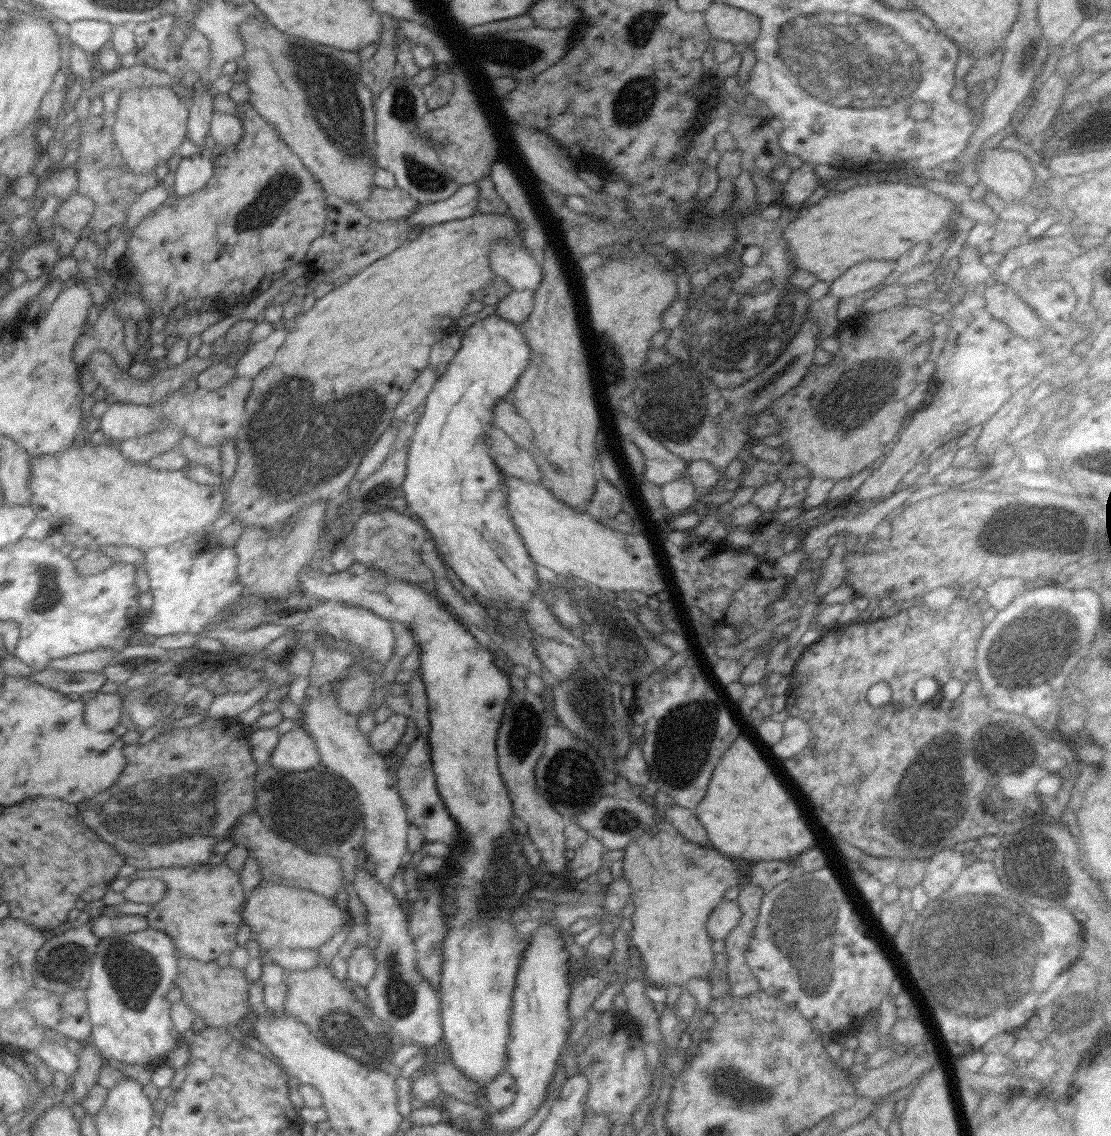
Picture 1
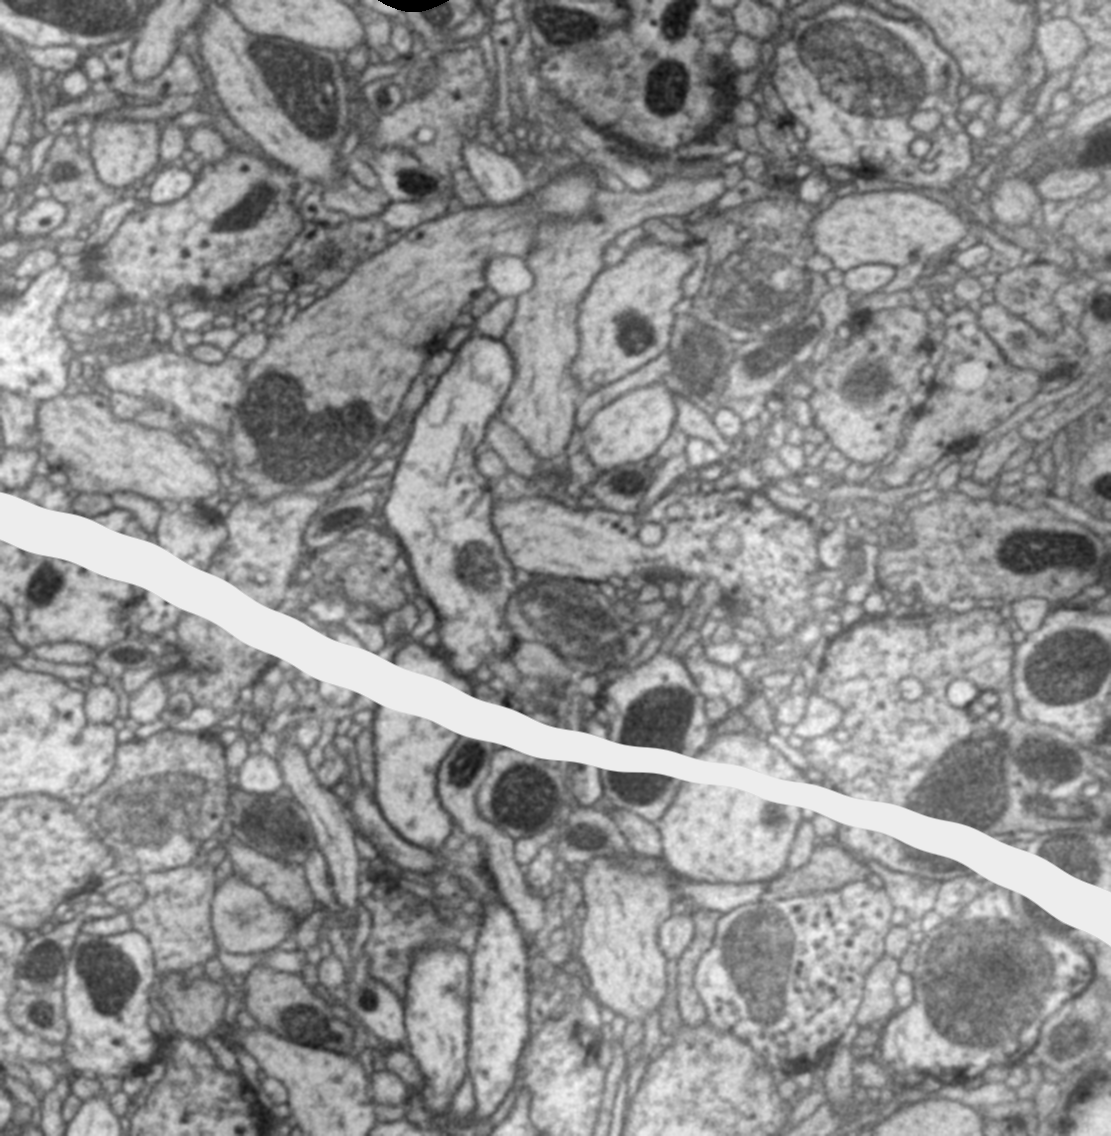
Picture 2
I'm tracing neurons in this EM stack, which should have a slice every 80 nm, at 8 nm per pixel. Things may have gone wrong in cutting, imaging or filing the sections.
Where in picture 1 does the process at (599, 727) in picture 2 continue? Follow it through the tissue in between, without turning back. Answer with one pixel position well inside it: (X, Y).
(634, 768)

